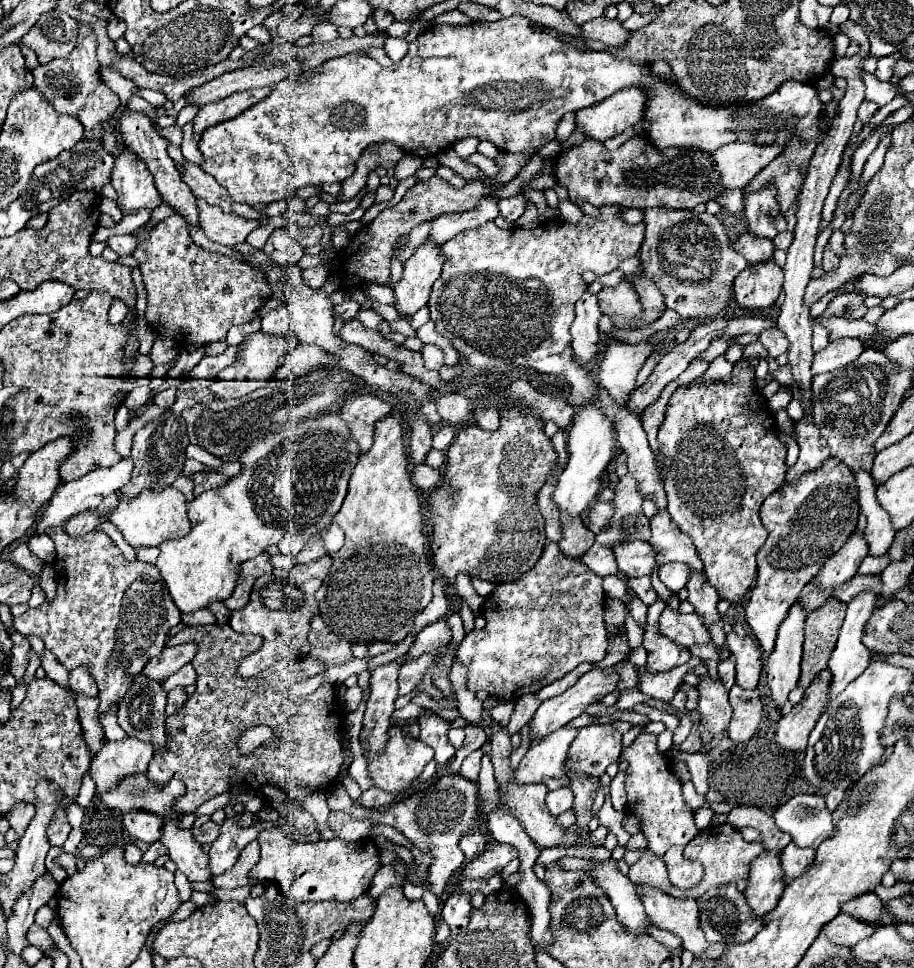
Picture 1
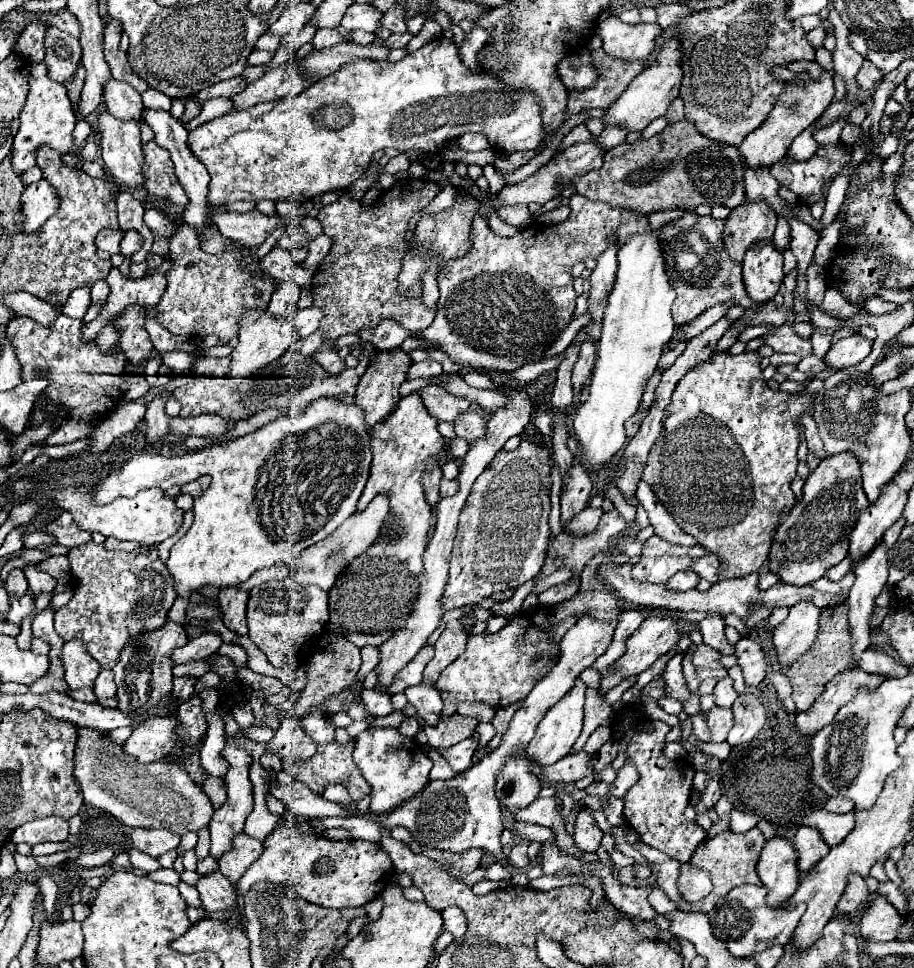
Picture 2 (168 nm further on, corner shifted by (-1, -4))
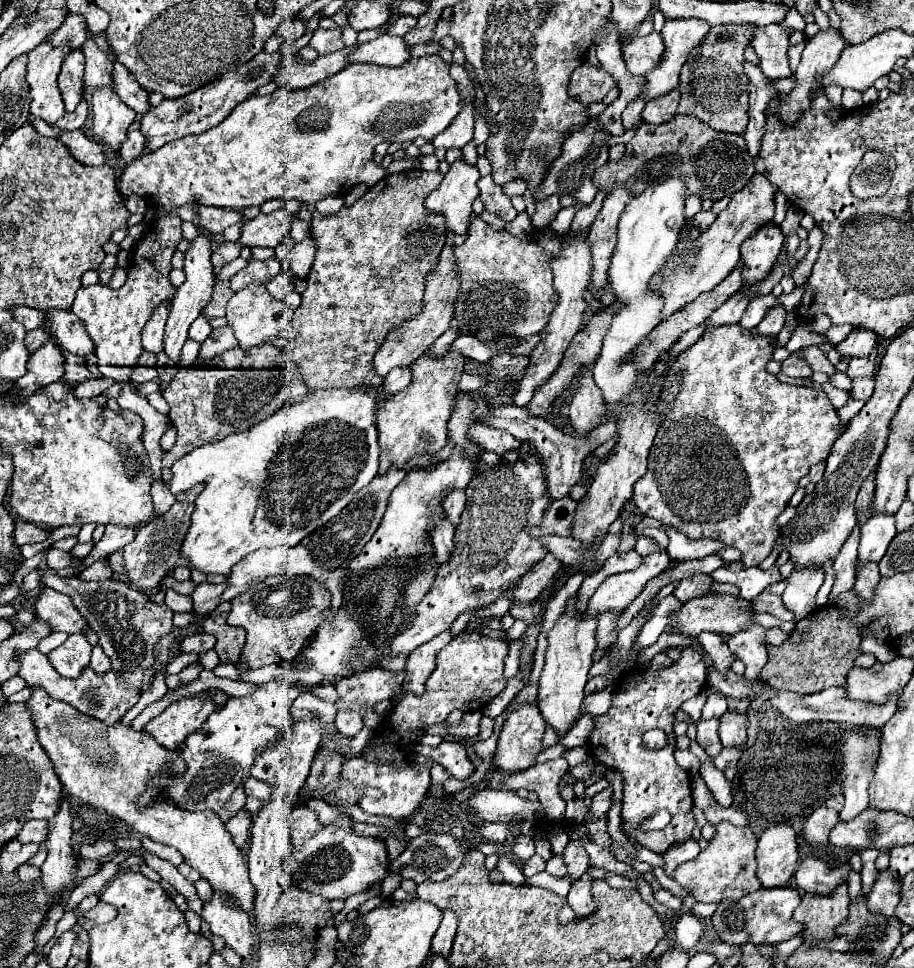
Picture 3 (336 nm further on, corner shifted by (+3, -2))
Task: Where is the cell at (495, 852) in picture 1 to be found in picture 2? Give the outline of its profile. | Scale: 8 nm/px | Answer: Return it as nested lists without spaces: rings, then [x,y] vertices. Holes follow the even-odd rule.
[[[523,842],[523,844],[517,844],[509,854],[507,854],[507,860],[509,860],[509,864],[511,866],[515,866],[515,868],[525,868],[525,866],[529,866],[529,860],[527,860],[527,842]]]

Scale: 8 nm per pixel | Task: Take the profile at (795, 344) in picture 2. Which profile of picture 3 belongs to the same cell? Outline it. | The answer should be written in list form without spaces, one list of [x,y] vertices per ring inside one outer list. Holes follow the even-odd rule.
[[[809,346],[803,350],[805,352],[805,360],[809,362],[809,366],[813,368],[813,372],[825,372],[825,374],[835,374],[835,366],[827,360],[827,356],[819,350],[819,346]]]

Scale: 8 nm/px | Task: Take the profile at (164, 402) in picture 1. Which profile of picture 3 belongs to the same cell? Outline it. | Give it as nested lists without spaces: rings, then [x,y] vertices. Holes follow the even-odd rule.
[[[153,392],[153,394],[149,394],[147,400],[149,400],[149,404],[151,404],[157,412],[161,412],[161,414],[167,414],[167,412],[169,412],[169,404],[167,404],[165,398],[161,396],[161,392]]]

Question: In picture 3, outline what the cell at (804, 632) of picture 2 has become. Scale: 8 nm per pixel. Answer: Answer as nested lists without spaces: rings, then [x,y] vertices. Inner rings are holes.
[[[805,566],[789,574],[787,588],[781,598],[787,610],[795,614],[795,620],[801,620],[813,612],[815,594],[821,588],[823,580],[825,580],[825,574],[821,566]]]

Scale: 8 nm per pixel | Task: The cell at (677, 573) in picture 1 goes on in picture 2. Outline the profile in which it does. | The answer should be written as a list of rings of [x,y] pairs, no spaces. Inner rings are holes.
[[[685,570],[685,572],[677,572],[677,576],[671,576],[667,588],[669,590],[691,590],[697,586],[697,582],[699,582],[697,574],[693,570]]]

